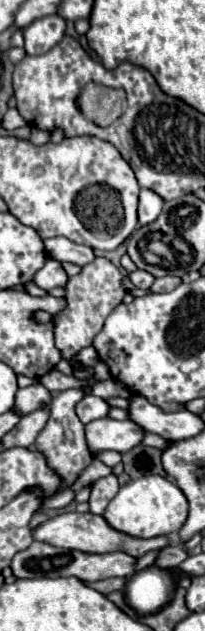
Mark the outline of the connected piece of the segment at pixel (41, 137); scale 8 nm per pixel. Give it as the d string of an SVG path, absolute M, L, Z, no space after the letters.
M37 127L31 129L31 137L29 137L29 141L31 141L33 145L45 145L45 143L49 143L49 139L51 139L51 131L37 129Z

